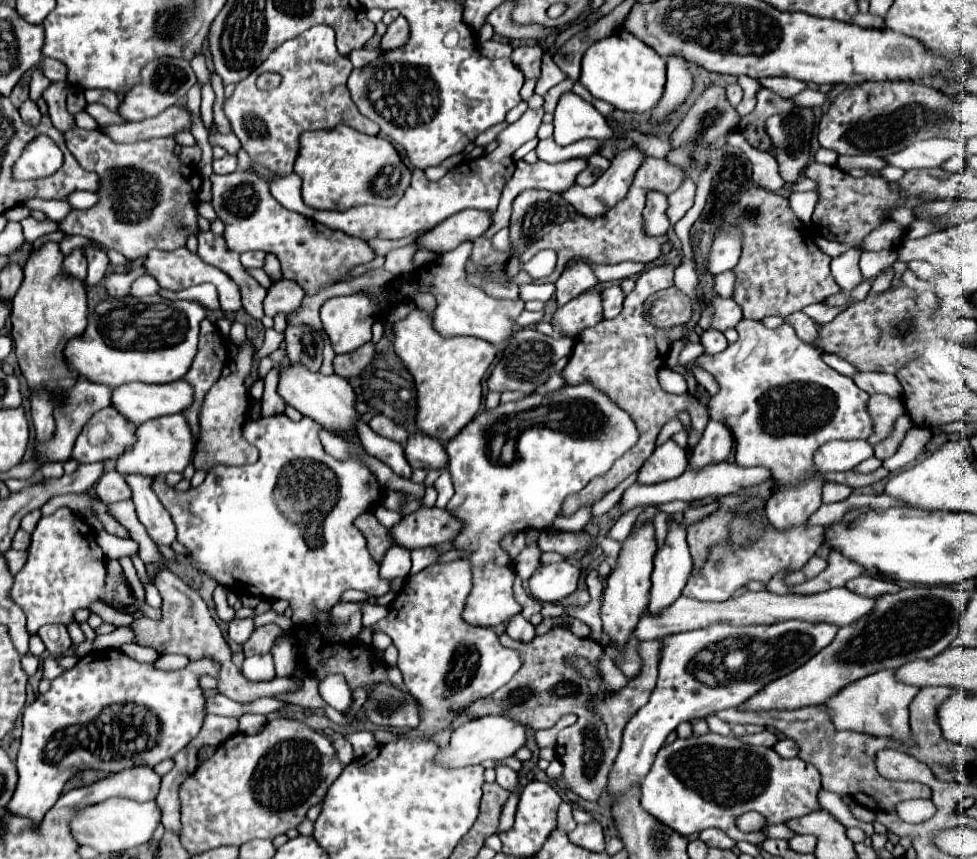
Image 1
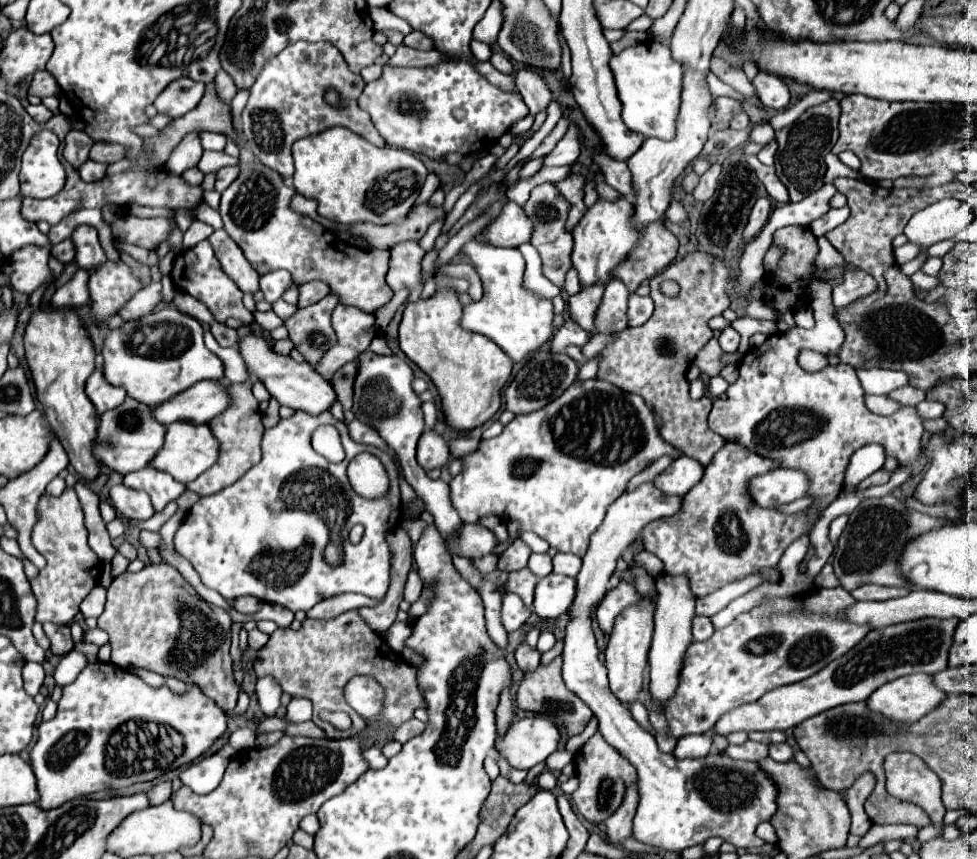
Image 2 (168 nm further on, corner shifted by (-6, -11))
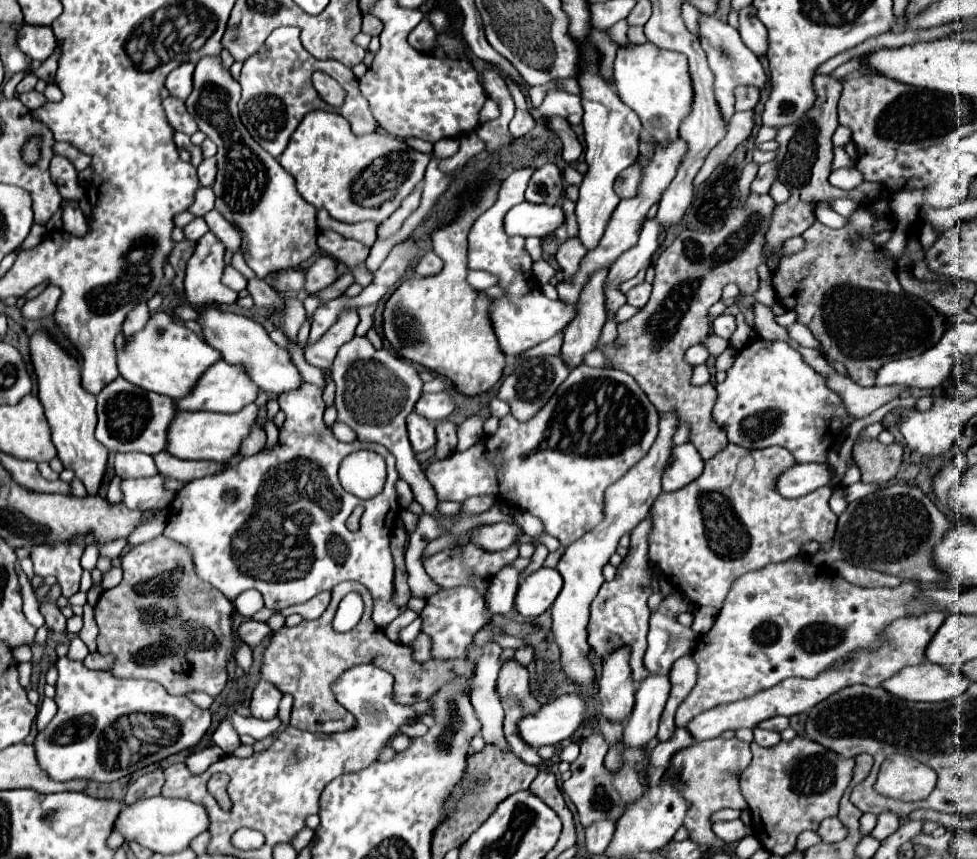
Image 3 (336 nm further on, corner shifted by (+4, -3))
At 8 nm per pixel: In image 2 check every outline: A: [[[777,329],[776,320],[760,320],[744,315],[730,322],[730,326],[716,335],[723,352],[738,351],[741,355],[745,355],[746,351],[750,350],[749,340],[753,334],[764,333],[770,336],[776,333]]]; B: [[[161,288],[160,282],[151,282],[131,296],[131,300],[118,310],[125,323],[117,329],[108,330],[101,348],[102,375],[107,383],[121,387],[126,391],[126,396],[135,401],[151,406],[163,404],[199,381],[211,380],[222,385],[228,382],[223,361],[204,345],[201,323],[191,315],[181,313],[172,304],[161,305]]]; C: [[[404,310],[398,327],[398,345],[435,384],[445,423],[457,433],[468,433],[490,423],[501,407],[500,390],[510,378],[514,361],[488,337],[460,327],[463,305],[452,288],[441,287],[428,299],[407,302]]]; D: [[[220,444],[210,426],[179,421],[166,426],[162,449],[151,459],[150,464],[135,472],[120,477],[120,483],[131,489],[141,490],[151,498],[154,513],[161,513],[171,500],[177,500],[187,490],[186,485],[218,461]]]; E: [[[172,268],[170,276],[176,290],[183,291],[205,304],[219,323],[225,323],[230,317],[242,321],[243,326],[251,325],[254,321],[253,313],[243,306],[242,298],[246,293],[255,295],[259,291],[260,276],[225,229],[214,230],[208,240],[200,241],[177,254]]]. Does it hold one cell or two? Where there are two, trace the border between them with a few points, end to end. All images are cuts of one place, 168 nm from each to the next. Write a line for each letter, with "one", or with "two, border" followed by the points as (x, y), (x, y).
A: two, border (730, 325), (739, 336), (738, 350)
B: two, border (160, 305), (137, 319), (124, 321)
C: one
D: two, border (148, 466), (162, 472), (167, 472), (185, 486)
E: two, border (208, 239), (213, 254), (223, 271), (243, 294)

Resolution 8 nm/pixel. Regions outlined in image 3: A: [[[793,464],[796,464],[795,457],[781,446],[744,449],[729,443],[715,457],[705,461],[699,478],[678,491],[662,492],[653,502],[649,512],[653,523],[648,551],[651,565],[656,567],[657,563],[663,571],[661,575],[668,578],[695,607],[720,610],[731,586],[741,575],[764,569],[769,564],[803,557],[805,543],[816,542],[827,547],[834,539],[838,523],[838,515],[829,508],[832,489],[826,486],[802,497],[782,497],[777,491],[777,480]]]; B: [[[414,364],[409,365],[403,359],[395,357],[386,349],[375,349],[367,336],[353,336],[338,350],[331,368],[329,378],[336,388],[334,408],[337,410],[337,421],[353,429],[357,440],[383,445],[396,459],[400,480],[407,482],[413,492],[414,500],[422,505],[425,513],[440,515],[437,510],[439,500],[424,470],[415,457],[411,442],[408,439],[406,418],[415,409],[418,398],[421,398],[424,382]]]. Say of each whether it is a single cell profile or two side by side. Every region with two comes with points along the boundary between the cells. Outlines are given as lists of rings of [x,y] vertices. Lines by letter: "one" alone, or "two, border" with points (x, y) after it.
A: one
B: one

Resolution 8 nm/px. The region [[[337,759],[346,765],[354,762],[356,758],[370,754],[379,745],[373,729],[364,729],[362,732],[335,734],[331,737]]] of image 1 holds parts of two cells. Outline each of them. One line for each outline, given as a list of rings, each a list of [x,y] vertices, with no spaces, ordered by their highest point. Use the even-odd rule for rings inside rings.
[[[364,729],[362,732],[345,734],[344,737],[352,743],[356,758],[370,754],[379,745],[373,729]]]
[[[338,733],[331,737],[331,739],[338,761],[345,763],[346,765],[349,765],[351,762],[355,761],[356,755],[354,754],[353,745],[349,742],[349,739],[346,739],[344,735]]]

